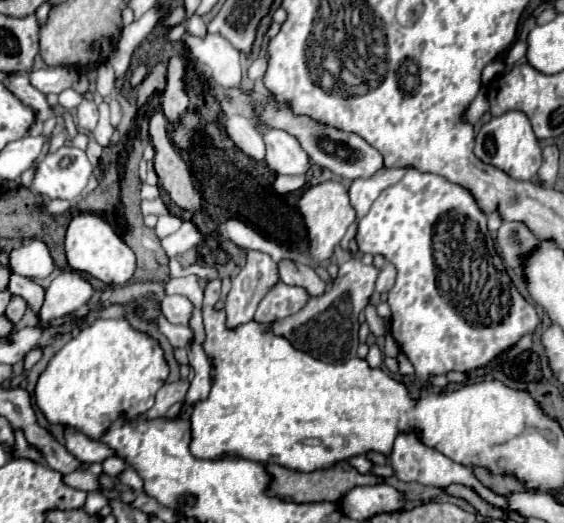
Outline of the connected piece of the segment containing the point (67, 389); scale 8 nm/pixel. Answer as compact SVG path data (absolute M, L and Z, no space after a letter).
M97 319L51 357L37 381L35 403L51 425L77 427L77 431L81 431L83 435L101 439L115 419L125 417L127 421L133 421L139 419L147 409L151 409L155 395L163 387L167 375L169 367L163 359L163 351L153 339L149 339L145 333L135 331L127 319Z

